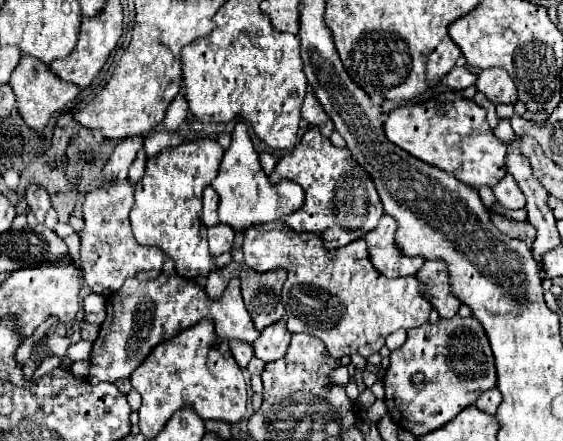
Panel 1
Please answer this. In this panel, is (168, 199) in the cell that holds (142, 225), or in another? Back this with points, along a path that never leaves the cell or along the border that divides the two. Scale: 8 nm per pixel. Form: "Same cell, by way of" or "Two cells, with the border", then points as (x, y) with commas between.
Same cell, by way of (149, 206)

